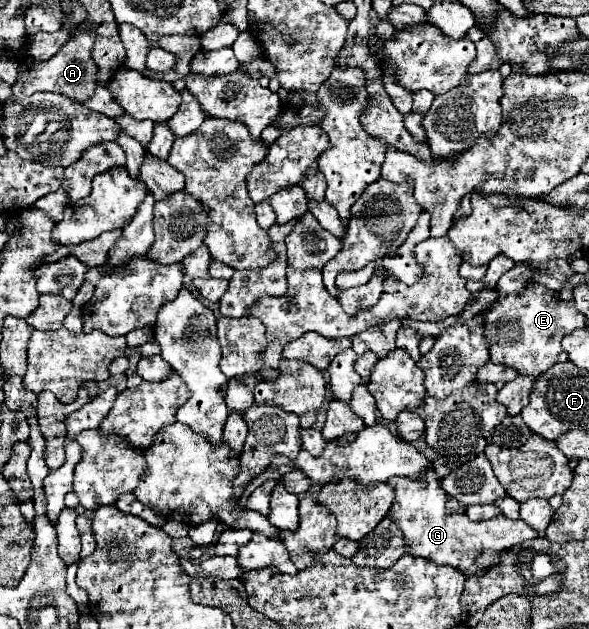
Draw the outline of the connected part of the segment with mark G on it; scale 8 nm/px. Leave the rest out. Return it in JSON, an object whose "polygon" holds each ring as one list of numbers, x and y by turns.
{"polygon":[[431,465,415,479,391,477,387,485,395,489,395,503,391,507,391,515,405,537,405,553,411,557,431,559,439,565,453,565,455,569,465,573,465,577,485,573,487,569,499,565,501,551,509,551,513,545,539,537,535,529,531,529,521,519,511,521,499,515,489,521,471,521,465,511,447,509,447,495,439,487,439,477]]}

